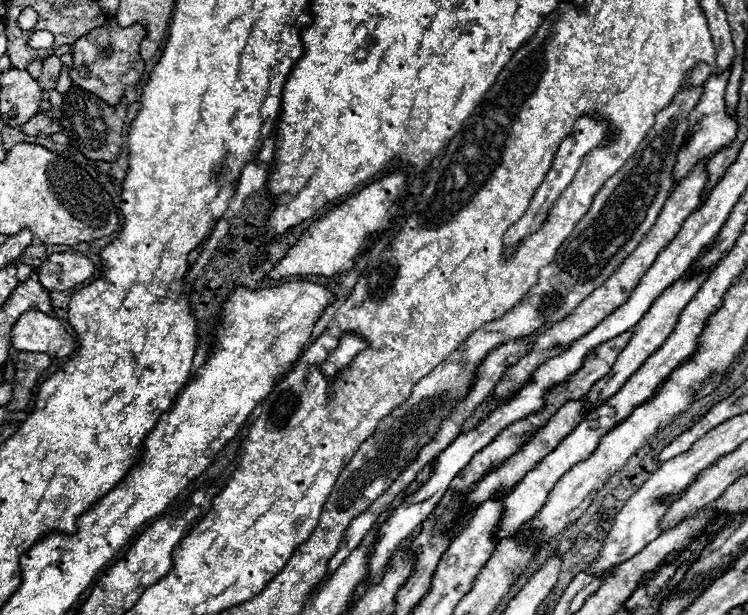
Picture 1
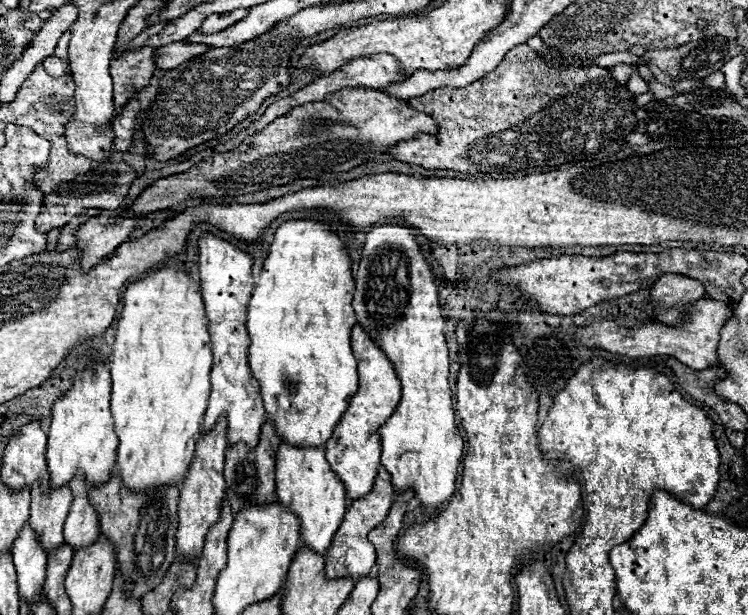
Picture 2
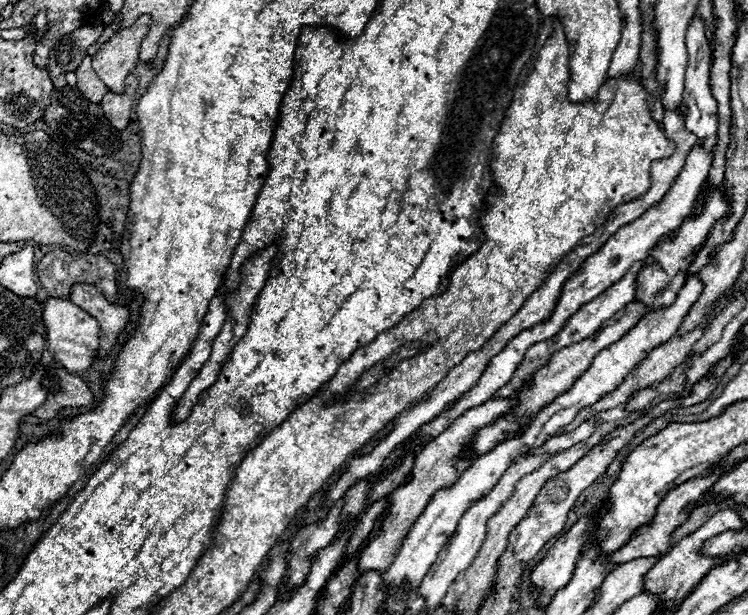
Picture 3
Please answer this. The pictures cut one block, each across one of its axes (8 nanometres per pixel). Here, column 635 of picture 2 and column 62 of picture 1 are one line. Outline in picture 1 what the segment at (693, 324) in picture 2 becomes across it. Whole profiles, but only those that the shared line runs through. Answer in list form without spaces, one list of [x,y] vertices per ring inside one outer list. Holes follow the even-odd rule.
[[[30,310],[12,328],[12,346],[22,352],[44,352],[62,358],[72,354],[76,342],[56,318]]]

